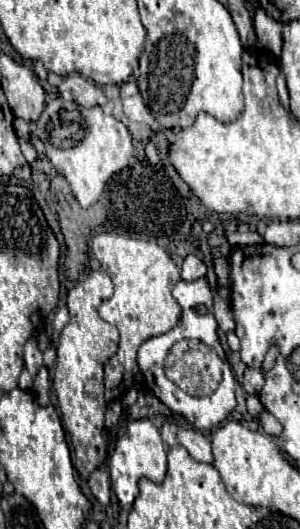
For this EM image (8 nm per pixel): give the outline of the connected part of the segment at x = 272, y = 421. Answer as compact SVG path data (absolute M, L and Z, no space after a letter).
M262 411L260 415L260 425L262 425L262 431L268 433L268 435L274 435L278 437L282 433L282 425L278 423L278 419L274 415L270 415L268 411Z

